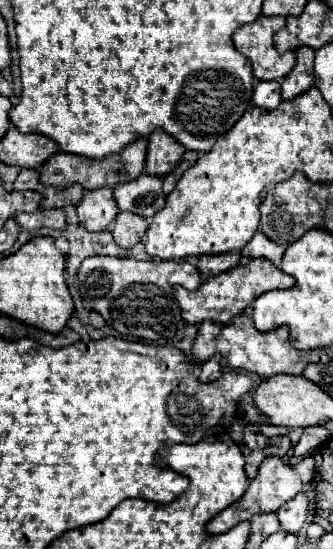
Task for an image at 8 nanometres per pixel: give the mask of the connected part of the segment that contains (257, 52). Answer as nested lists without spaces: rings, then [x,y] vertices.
[[[259,17],[233,33],[235,49],[251,61],[253,75],[261,81],[279,81],[295,65],[295,51],[279,55],[273,45],[273,35],[283,27],[283,17]]]

